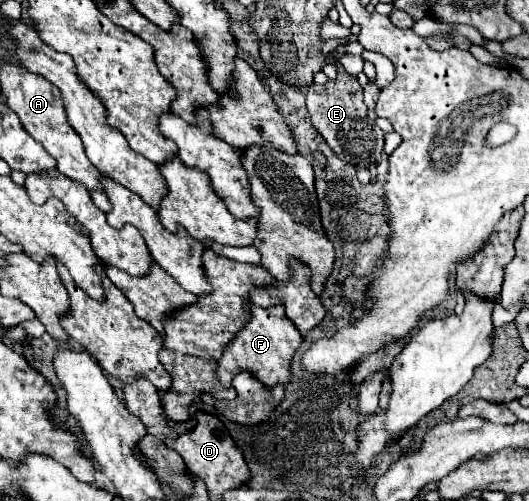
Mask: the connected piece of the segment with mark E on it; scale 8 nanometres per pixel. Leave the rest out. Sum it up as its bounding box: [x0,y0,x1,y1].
[307,69,385,169]

